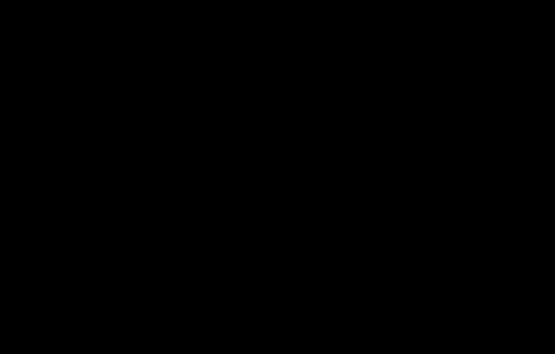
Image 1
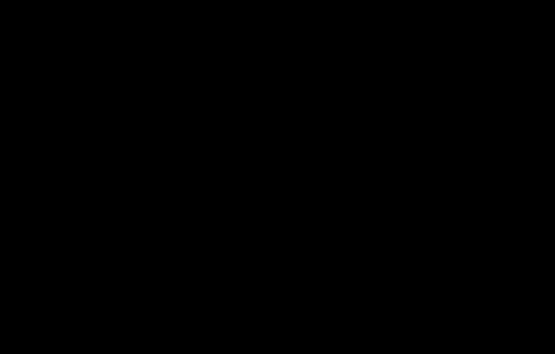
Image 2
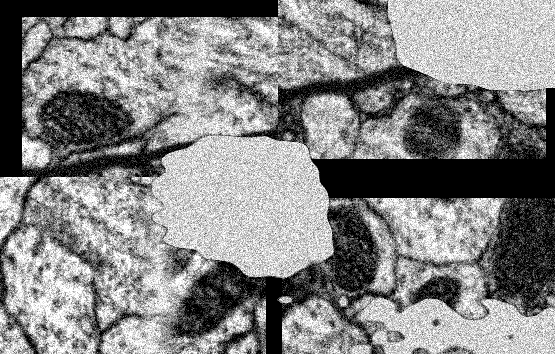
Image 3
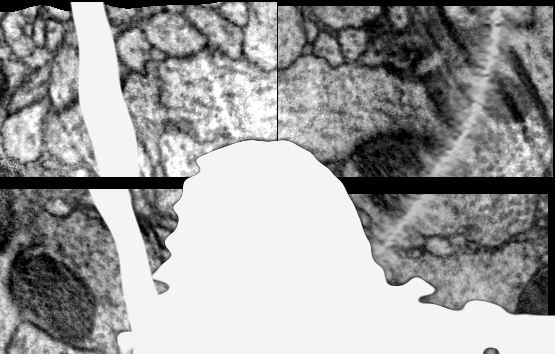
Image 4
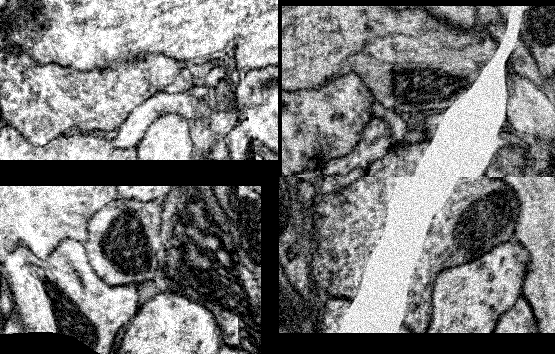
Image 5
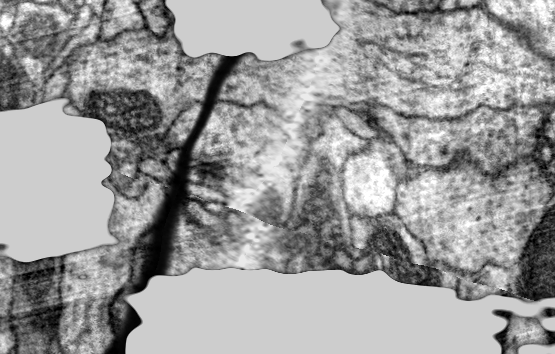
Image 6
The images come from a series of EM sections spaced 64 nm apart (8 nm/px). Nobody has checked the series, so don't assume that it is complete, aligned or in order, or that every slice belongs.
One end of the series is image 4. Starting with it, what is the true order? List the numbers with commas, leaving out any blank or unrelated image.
4, 5, 6, 3

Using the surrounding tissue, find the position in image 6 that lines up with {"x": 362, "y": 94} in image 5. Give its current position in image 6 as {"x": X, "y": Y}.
{"x": 186, "y": 121}

